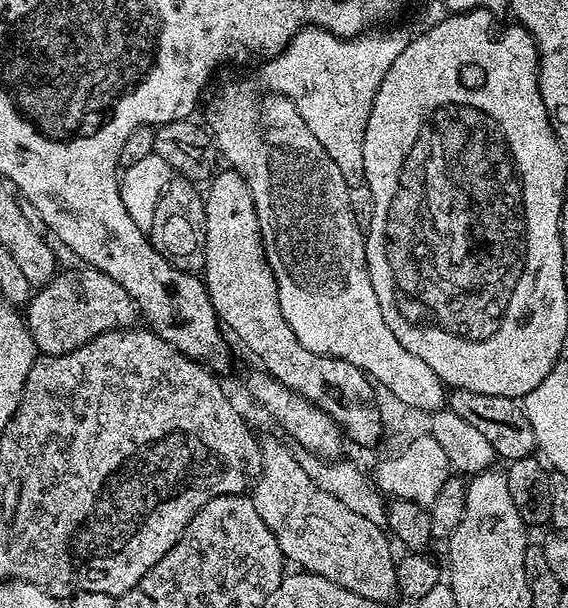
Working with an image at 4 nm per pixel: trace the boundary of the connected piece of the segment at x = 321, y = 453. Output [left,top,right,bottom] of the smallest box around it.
[246,369,345,460]

